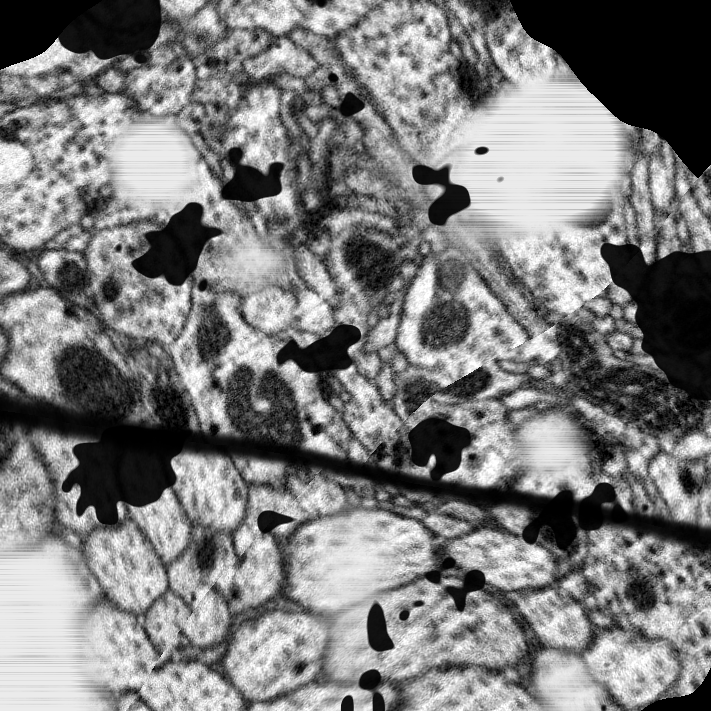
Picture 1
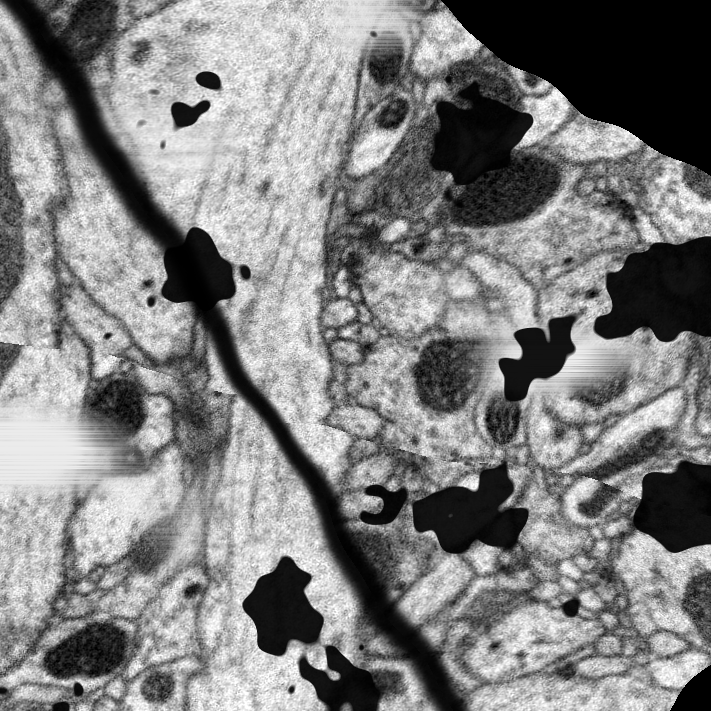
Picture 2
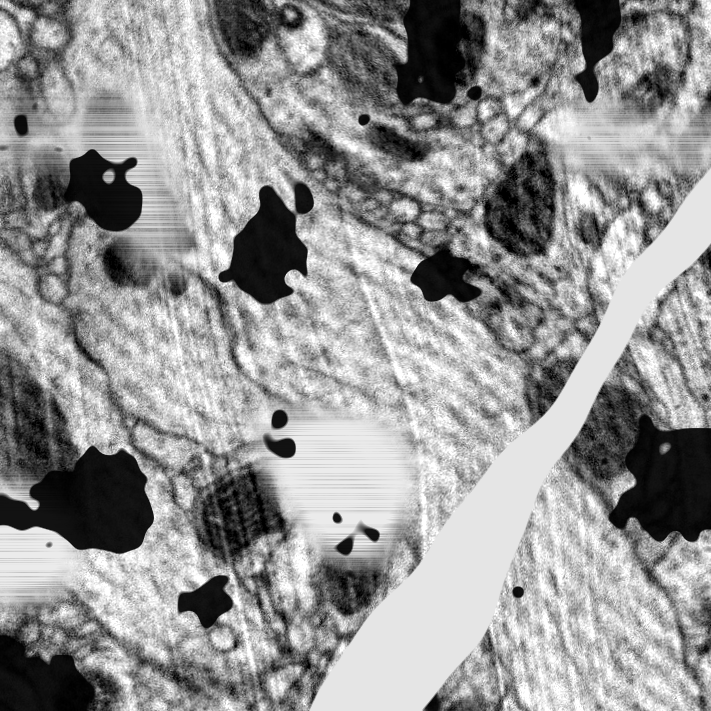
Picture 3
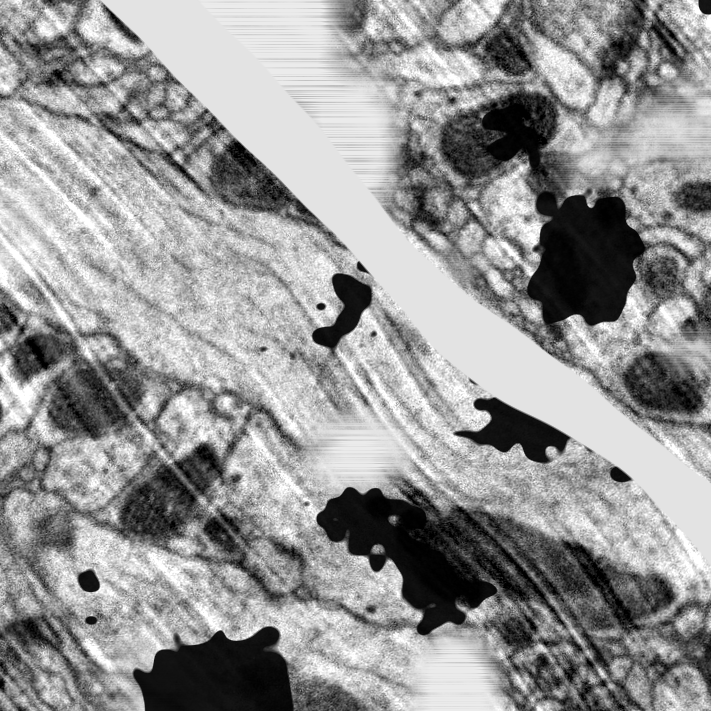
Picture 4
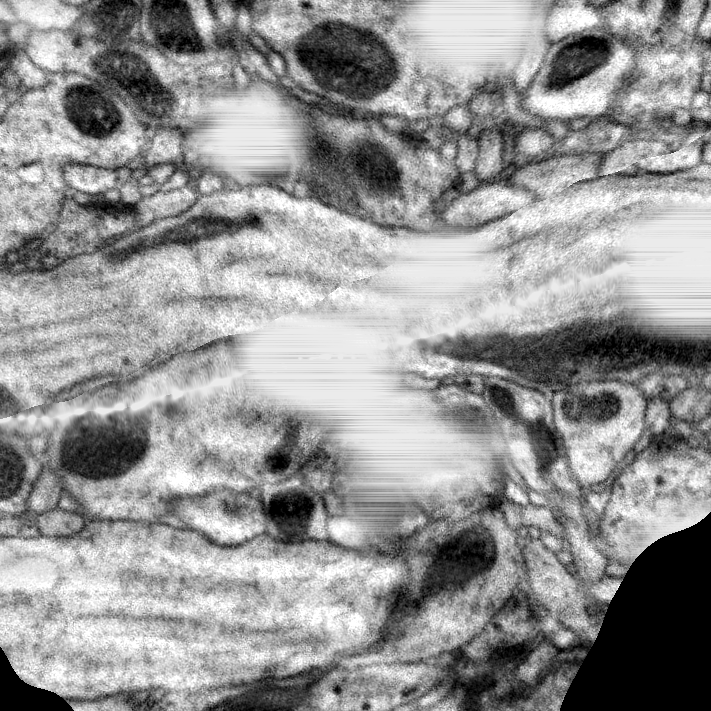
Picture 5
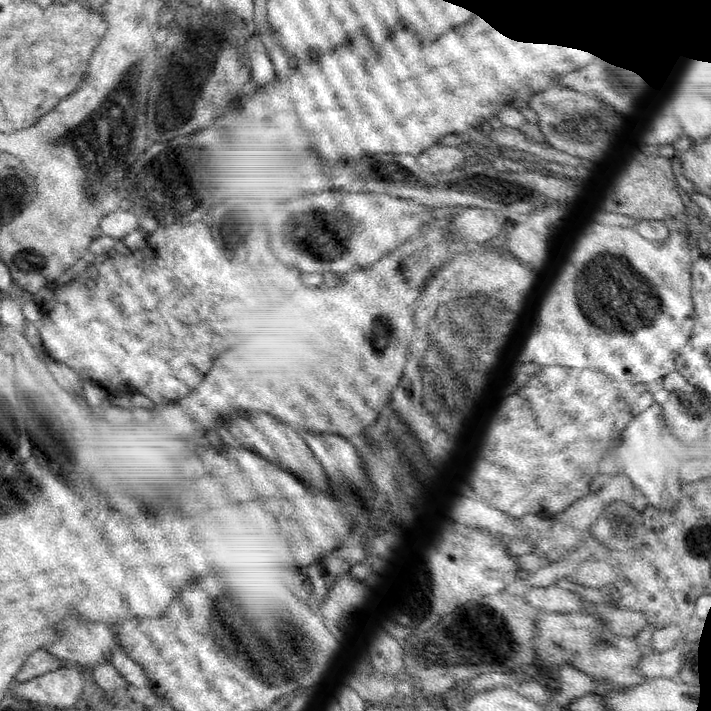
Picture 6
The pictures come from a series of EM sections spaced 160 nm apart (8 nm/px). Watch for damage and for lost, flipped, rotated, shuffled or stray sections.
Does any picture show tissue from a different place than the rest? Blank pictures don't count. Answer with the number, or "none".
1

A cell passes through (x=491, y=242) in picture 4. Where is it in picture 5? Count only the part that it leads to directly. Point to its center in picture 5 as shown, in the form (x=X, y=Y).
(x=90, y=179)

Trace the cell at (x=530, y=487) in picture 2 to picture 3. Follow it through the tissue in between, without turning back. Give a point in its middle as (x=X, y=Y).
(x=700, y=321)

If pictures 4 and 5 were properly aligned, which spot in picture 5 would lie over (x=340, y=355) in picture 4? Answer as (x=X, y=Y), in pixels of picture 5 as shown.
(x=194, y=303)

